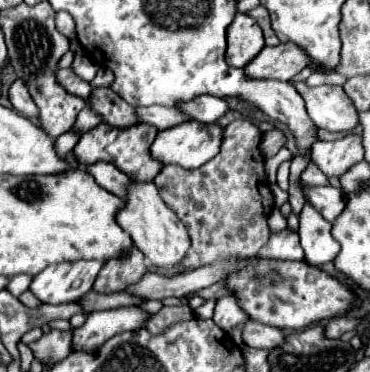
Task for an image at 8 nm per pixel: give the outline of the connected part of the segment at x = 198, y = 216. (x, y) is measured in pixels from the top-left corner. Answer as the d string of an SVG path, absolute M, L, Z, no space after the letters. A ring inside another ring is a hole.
M239 119L223 129L221 151L197 169L165 165L155 177L159 195L185 223L191 235L191 253L183 267L195 269L225 257L255 257L269 239L267 219L273 211L273 193L259 151L261 131L255 123Z

